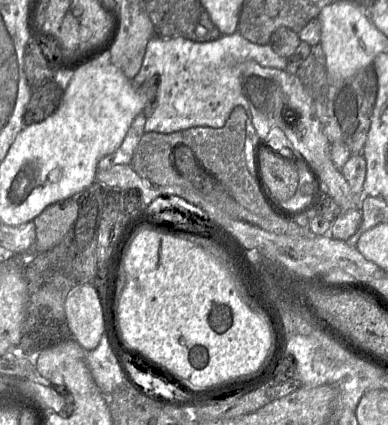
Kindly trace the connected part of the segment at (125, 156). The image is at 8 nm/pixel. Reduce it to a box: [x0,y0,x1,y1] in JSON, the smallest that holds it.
[98,112,146,170]

